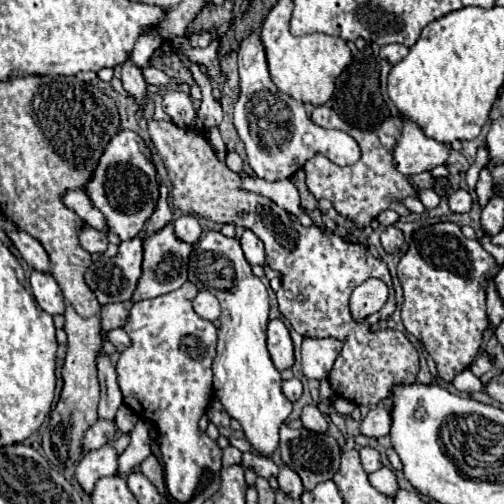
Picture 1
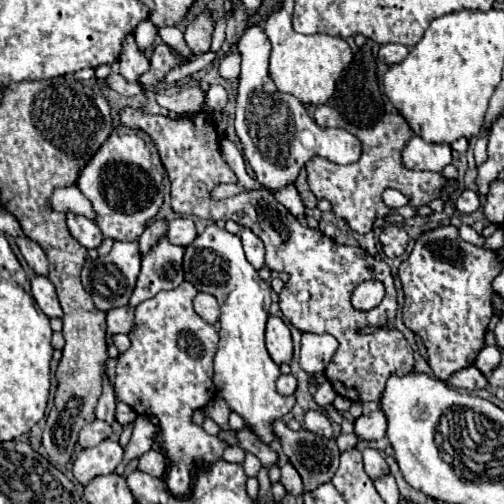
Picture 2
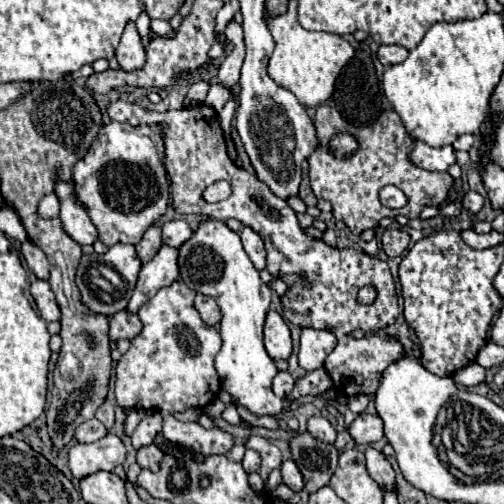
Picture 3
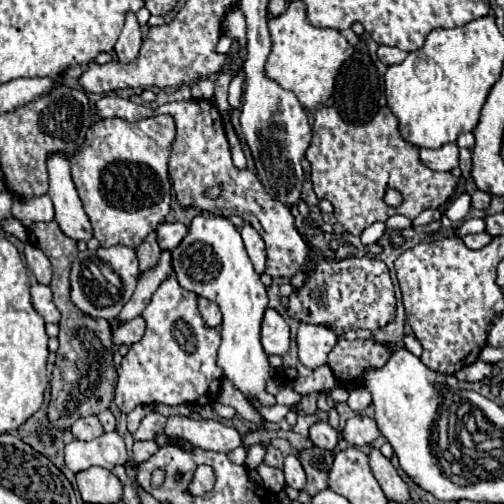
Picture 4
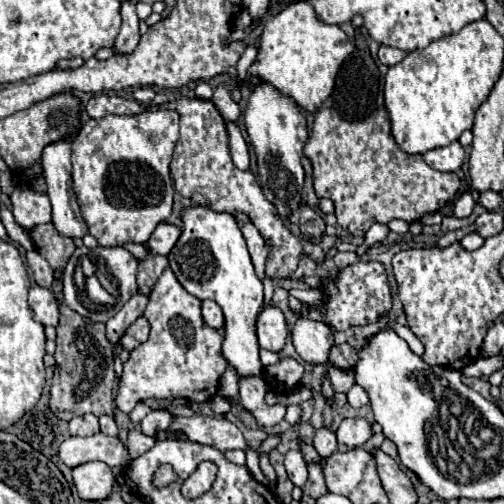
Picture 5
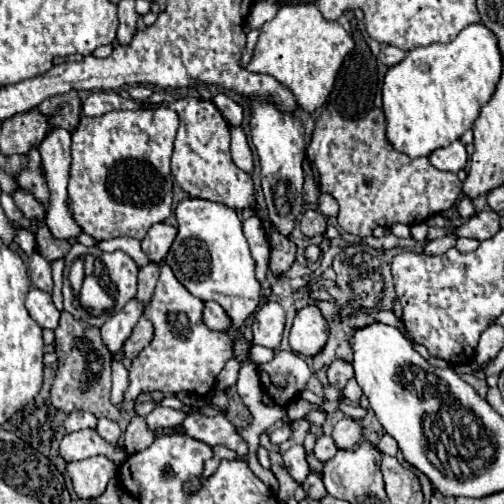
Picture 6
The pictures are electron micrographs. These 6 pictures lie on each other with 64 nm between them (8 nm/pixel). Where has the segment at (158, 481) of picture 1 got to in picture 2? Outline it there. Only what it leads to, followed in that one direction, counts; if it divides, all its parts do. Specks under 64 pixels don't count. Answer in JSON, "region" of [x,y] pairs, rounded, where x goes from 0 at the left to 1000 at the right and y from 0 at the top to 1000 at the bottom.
{"region":[[[298,893],[298,897],[290,897],[290,901],[274,913],[274,929],[278,929],[282,937],[294,937],[298,944],[321,948],[325,937],[329,937],[329,909],[325,909],[317,897]]]}

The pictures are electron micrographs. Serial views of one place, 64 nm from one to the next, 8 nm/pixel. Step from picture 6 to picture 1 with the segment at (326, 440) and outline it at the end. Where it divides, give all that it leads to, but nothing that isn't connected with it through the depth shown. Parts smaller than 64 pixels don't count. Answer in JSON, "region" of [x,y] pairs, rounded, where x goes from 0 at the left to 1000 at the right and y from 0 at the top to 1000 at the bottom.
{"region":[[[623,802],[603,806],[603,813],[599,813],[599,821],[595,821],[595,833],[599,833],[603,849],[623,853],[623,857],[647,857],[647,849],[651,849],[643,821],[639,821],[639,817],[631,813],[631,806],[623,806]]]}

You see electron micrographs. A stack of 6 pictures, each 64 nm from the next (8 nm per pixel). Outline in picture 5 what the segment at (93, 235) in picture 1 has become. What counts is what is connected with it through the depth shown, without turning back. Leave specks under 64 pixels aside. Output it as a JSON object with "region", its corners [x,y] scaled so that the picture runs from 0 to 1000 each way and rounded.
{"region":[[[111,282],[87,294],[83,306],[87,349],[95,361],[95,393],[103,401],[103,440],[123,468],[167,472],[175,444],[159,429],[159,405],[143,377],[139,349],[139,286]]]}

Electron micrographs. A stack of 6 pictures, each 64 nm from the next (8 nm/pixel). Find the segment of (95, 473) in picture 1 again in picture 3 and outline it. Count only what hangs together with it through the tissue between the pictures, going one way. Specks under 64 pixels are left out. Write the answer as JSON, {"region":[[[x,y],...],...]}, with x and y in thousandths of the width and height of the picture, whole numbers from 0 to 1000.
{"region":[[[210,861],[183,881],[151,881],[135,897],[139,933],[147,948],[163,952],[183,937],[222,937],[250,909],[250,889],[230,861]]]}

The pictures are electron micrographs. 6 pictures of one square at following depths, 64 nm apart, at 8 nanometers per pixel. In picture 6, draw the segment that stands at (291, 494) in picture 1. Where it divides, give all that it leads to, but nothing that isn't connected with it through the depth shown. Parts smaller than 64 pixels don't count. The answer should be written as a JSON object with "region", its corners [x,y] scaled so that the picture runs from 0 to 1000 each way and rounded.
{"region":[[[579,885],[567,901],[563,901],[563,925],[571,933],[571,940],[591,956],[599,960],[615,937],[611,929],[611,917],[607,917],[607,897],[603,897],[603,885]]]}

